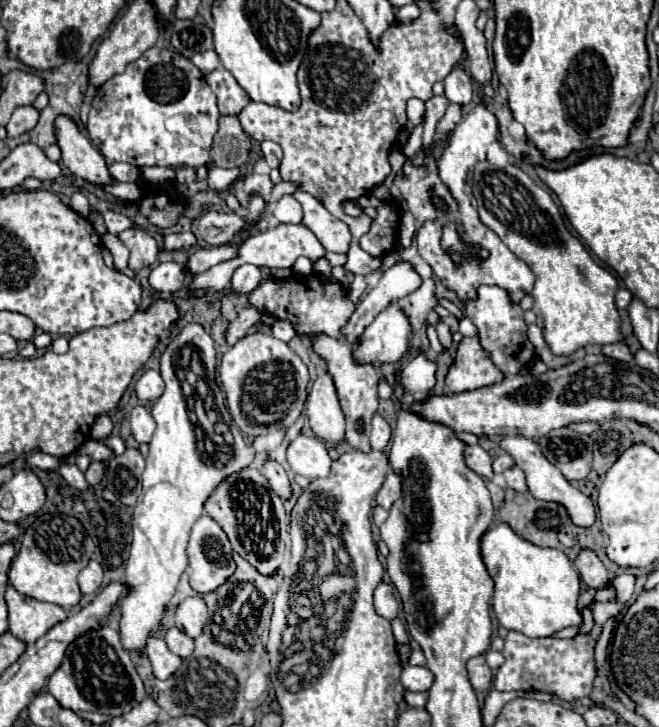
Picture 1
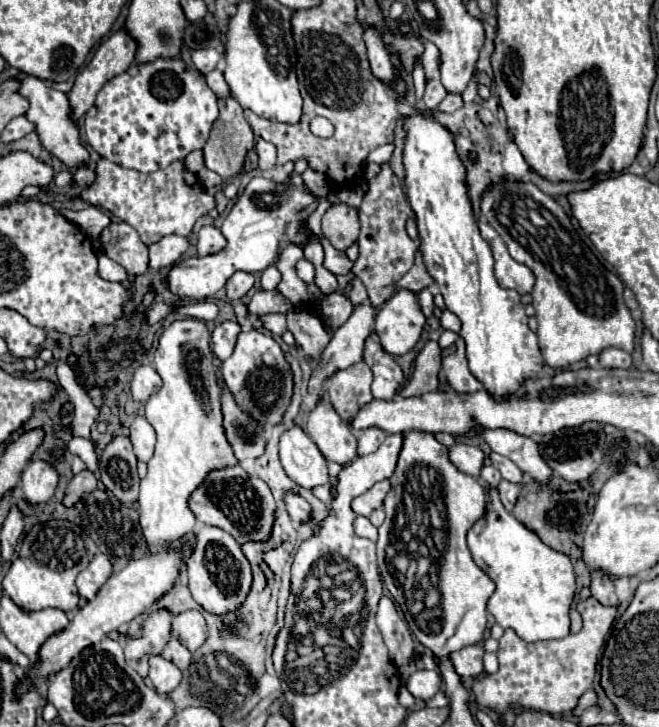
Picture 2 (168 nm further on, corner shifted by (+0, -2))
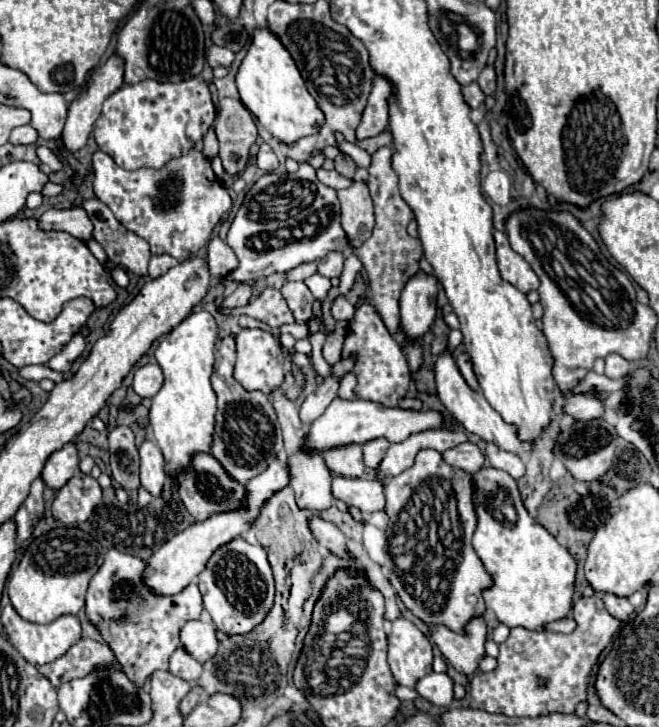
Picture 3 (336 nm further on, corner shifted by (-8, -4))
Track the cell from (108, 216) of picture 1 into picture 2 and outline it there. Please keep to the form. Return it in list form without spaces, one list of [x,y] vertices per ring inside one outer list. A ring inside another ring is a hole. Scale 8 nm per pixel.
[[[88,207],[88,209],[82,209],[82,211],[72,211],[72,209],[60,209],[60,213],[68,219],[68,221],[72,221],[72,223],[76,223],[78,227],[82,227],[82,231],[86,231],[88,235],[92,235],[92,237],[96,237],[96,235],[100,235],[112,221],[110,221],[110,217],[102,211],[102,209],[98,209],[98,207]]]

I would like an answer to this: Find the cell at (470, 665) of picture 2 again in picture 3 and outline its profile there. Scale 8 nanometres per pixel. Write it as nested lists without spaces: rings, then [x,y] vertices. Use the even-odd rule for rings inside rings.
[[[472,617],[466,623],[464,633],[454,633],[444,625],[430,625],[430,637],[442,651],[442,655],[452,663],[460,673],[472,675],[478,669],[484,653],[486,641],[486,619]]]

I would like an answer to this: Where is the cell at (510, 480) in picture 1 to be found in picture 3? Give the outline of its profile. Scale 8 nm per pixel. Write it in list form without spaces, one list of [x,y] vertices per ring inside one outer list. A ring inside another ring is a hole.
[[[486,443],[484,455],[494,469],[502,469],[502,471],[510,473],[514,479],[520,479],[524,475],[524,463],[520,461],[520,457],[516,453],[508,453],[508,451],[496,447],[494,443]]]

